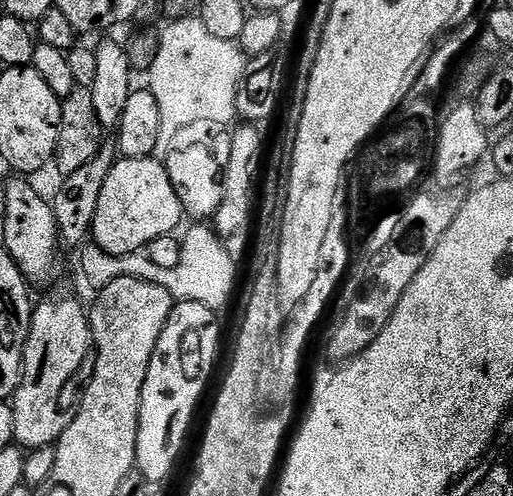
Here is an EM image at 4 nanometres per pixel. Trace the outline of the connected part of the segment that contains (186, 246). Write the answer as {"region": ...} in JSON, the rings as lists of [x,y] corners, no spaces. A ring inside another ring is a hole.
{"region":[[[203,223],[191,225],[181,237],[182,249],[177,267],[164,268],[147,257],[147,278],[144,281],[164,287],[176,301],[193,301],[220,307],[228,303],[235,287],[235,261],[224,246],[224,240],[210,226],[205,227]]]}

